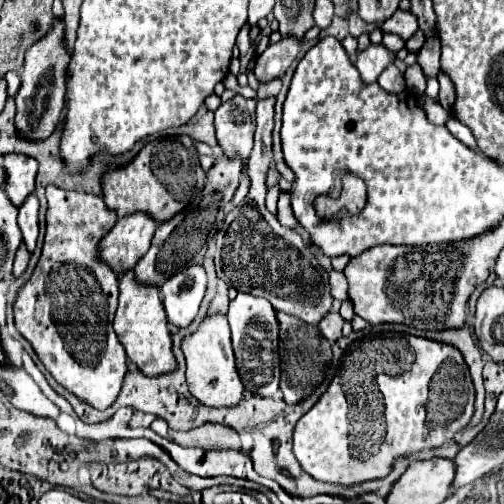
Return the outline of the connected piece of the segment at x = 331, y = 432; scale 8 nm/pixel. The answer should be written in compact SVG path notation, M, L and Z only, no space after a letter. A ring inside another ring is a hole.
M367 334L359 340L351 342L351 348L345 350L341 366L337 376L331 380L331 384L327 386L327 390L321 394L321 398L317 400L317 404L305 414L301 416L301 420L295 424L293 430L293 452L301 464L301 468L305 472L309 472L313 478L323 480L323 482L335 482L335 484L357 484L369 478L379 478L379 476L387 476L391 470L391 464L395 462L395 458L399 456L409 456L415 454L423 448L435 448L435 446L443 446L445 442L453 440L455 432L463 430L473 414L473 400L475 400L475 388L473 388L473 380L469 374L469 366L465 364L463 354L459 352L459 348L455 348L453 344L447 342L439 342L439 340L431 340L431 338L421 338L421 336L411 336L411 334L403 334L403 336L383 336L383 334Z

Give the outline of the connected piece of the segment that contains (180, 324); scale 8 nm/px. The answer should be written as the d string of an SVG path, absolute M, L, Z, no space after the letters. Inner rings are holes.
M193 264L183 272L177 272L161 286L161 298L169 322L177 328L185 328L197 316L199 304L205 296L207 276L203 266Z

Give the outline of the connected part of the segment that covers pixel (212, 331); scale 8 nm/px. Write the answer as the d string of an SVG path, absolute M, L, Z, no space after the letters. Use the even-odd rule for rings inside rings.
M221 312L207 314L199 328L183 338L181 350L187 360L187 384L191 394L207 406L235 406L243 398L243 384L235 368L235 358L231 350L231 334L227 316Z

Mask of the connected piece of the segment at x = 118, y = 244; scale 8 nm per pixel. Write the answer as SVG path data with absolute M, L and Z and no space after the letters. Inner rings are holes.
M143 212L119 218L113 230L101 240L99 256L119 274L131 270L151 246L151 236L155 236L157 226L157 220L151 220Z

